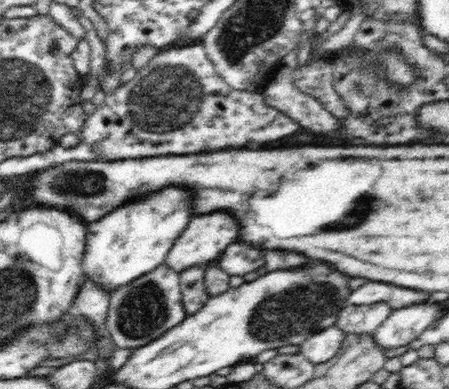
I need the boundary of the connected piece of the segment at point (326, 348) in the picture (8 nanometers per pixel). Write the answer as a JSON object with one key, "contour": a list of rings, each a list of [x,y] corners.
{"contour":[[[332,324],[308,338],[306,342],[302,342],[299,345],[299,352],[310,359],[310,362],[318,365],[334,358],[342,350],[344,343],[345,333]]]}

